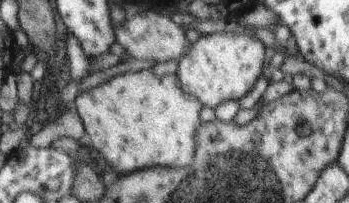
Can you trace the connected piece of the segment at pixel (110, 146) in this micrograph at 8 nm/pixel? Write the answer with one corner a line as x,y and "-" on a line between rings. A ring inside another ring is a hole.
138,71
138,73
116,75
104,85
98,85
96,89
76,97
74,107
83,121
90,145
102,155
112,169
123,175
156,166
183,168
194,163
198,129
203,122
200,119
203,101
198,96
183,90
177,73
178,71
158,76
152,71

